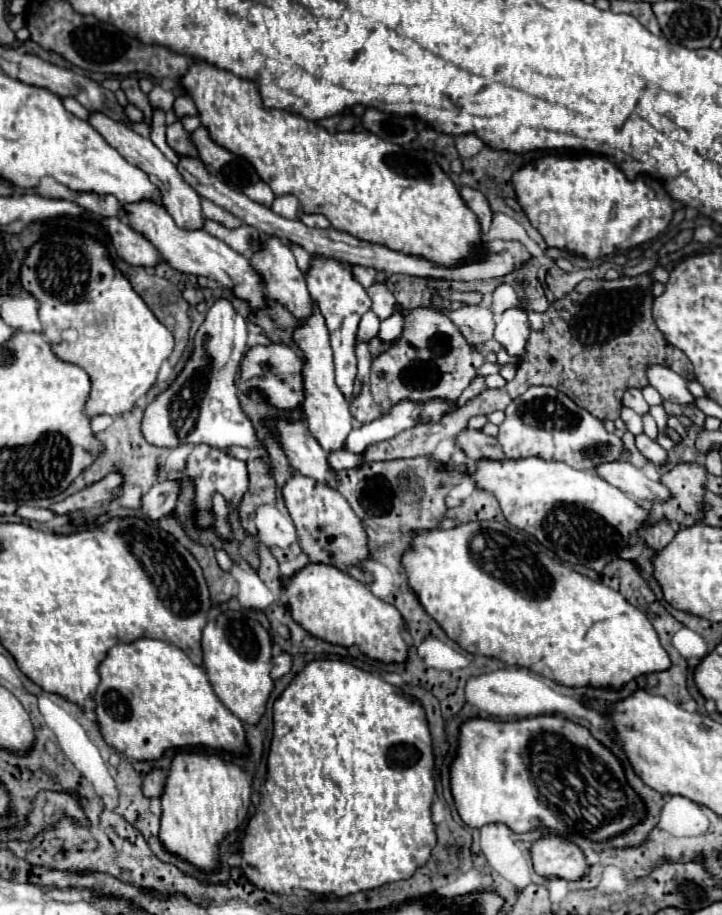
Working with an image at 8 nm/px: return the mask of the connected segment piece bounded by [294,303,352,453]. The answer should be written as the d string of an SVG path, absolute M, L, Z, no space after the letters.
M314 303L314 313L310 319L302 321L294 333L294 339L298 343L298 349L306 357L306 401L304 401L304 413L308 417L310 431L314 439L320 443L322 449L328 453L334 451L344 451L346 449L346 437L352 431L352 415L348 409L346 399L342 393L338 393L338 387L334 385L334 361L332 361L332 349L330 349L330 339L326 333L326 323L322 313L318 311Z

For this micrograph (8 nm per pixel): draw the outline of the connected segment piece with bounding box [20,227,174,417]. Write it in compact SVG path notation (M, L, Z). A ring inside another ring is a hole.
M58 227L28 249L20 267L20 283L38 301L42 333L48 339L54 355L82 367L88 373L92 391L86 403L86 415L96 417L132 411L134 403L154 385L160 365L174 349L174 337L154 317L124 273L108 259L108 247L86 231L76 233L72 229Z

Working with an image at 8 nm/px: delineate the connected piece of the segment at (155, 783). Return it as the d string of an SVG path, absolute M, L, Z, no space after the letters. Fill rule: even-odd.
M154 769L154 771L150 771L150 773L144 777L144 787L142 787L142 791L144 791L144 795L146 795L148 799L162 797L164 785L166 785L166 775L164 775L162 771Z

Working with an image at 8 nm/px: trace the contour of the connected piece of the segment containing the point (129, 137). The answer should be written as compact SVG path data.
M92 111L88 117L88 123L110 143L114 145L114 149L126 157L126 161L130 161L132 165L138 165L144 173L150 173L150 179L154 181L154 185L158 185L158 189L162 189L162 205L168 209L168 213L174 217L176 225L180 229L186 231L196 231L202 229L206 223L206 217L202 213L200 207L200 197L198 193L194 193L194 189L190 189L190 185L186 185L186 181L182 181L182 177L178 177L178 169L174 169L174 163L168 161L164 157L164 153L146 137L140 137L138 133L134 133L132 129L128 129L122 121L114 121L104 113Z

